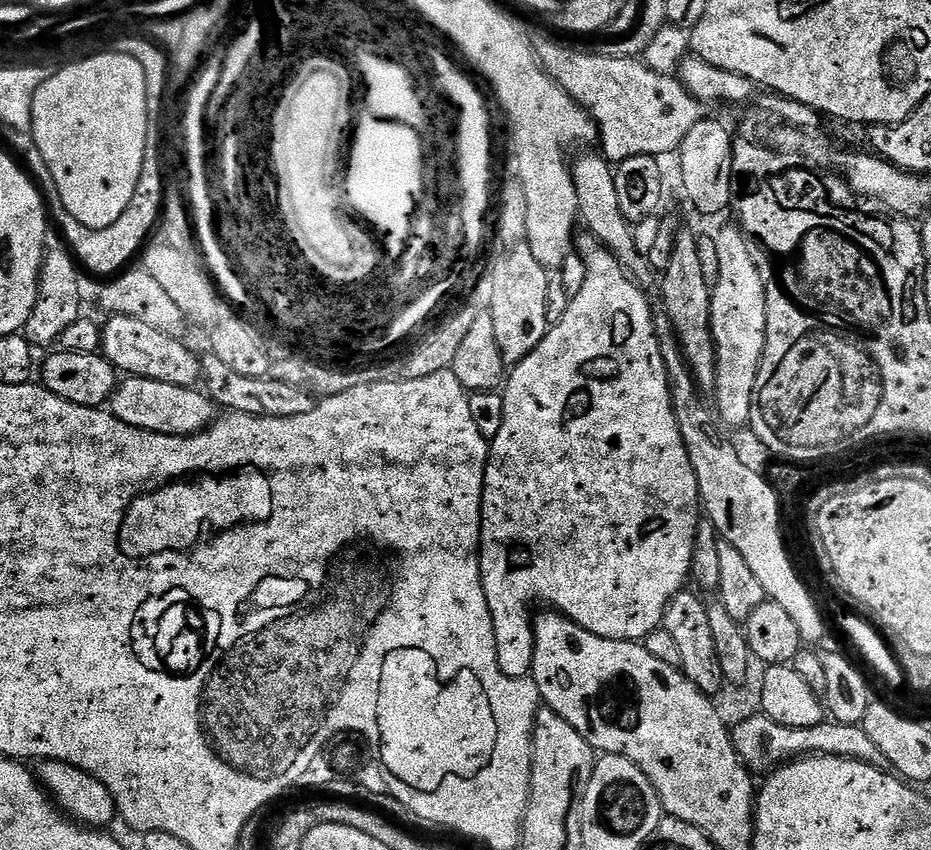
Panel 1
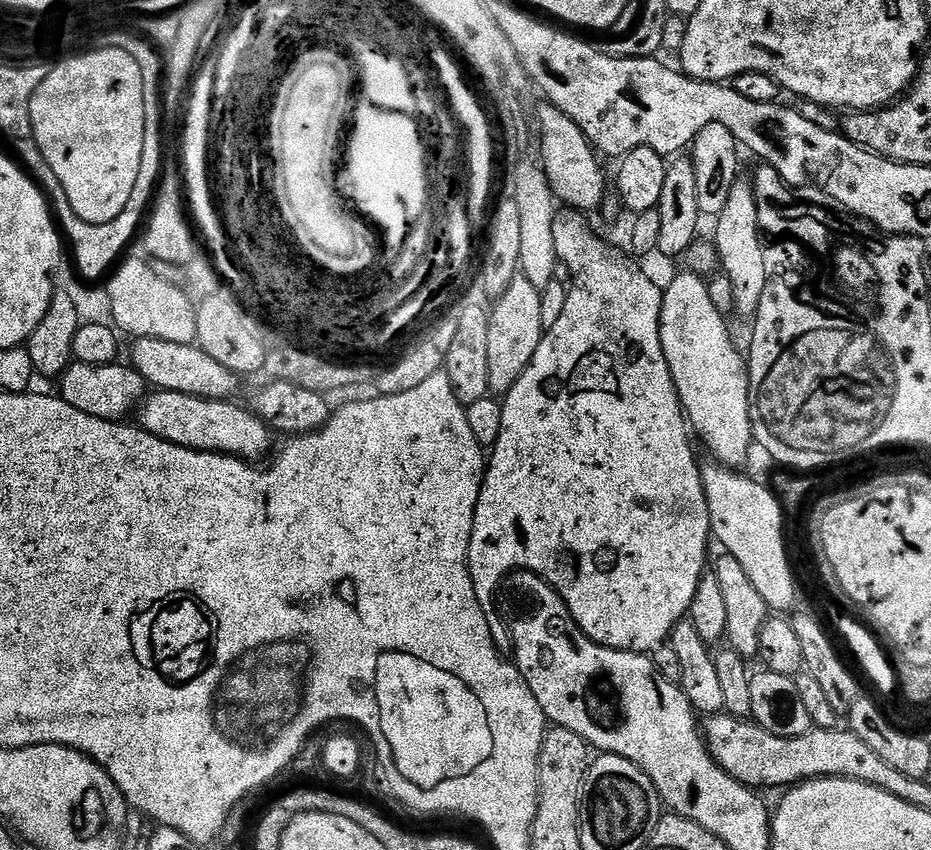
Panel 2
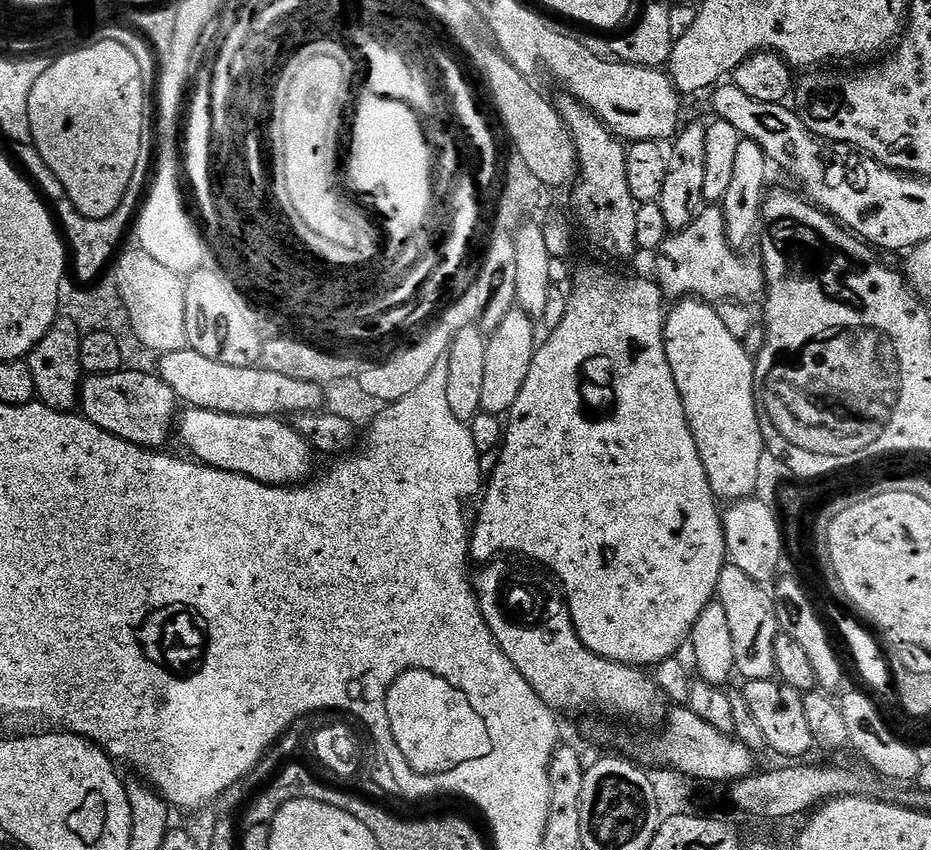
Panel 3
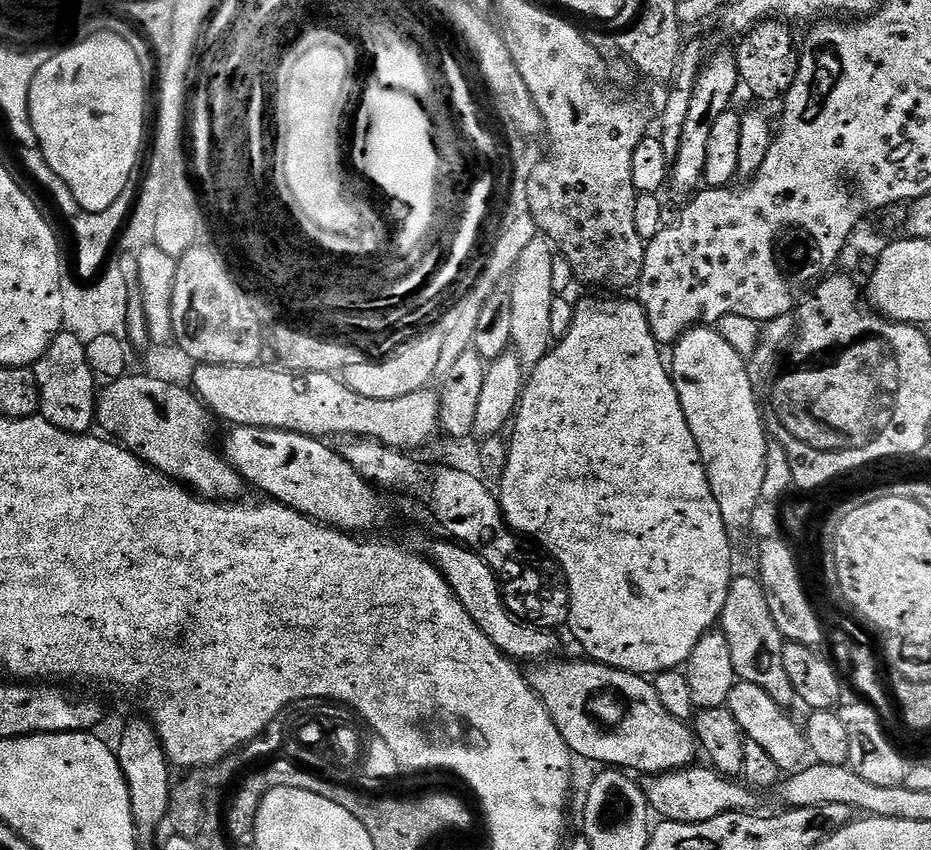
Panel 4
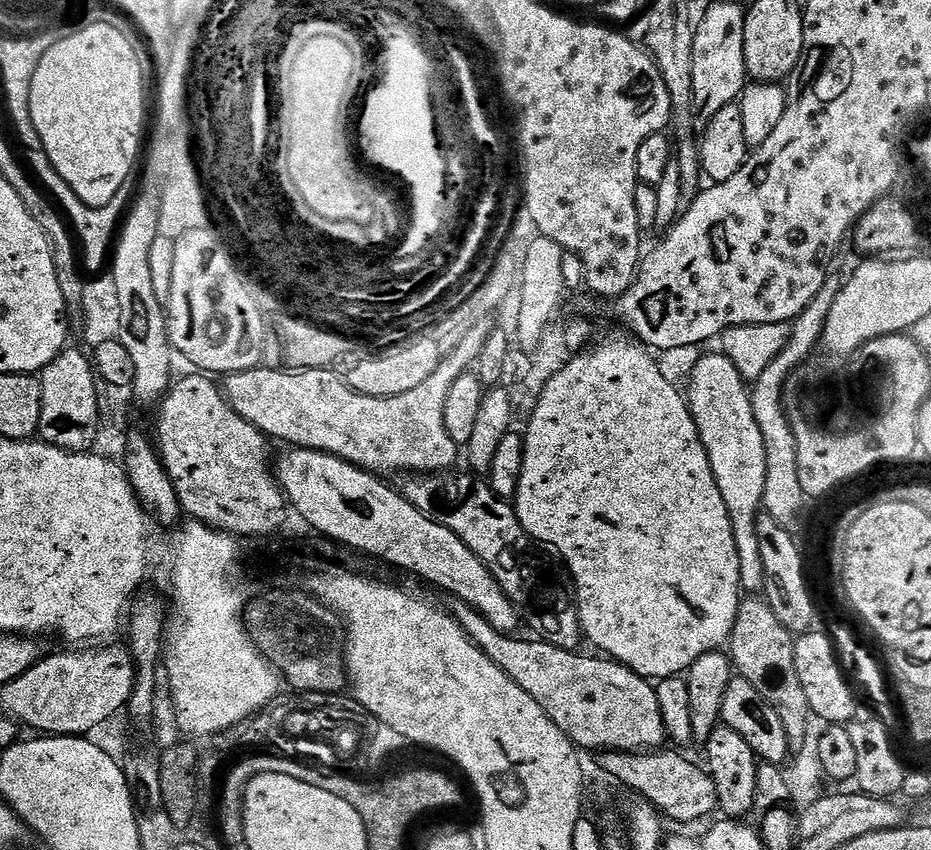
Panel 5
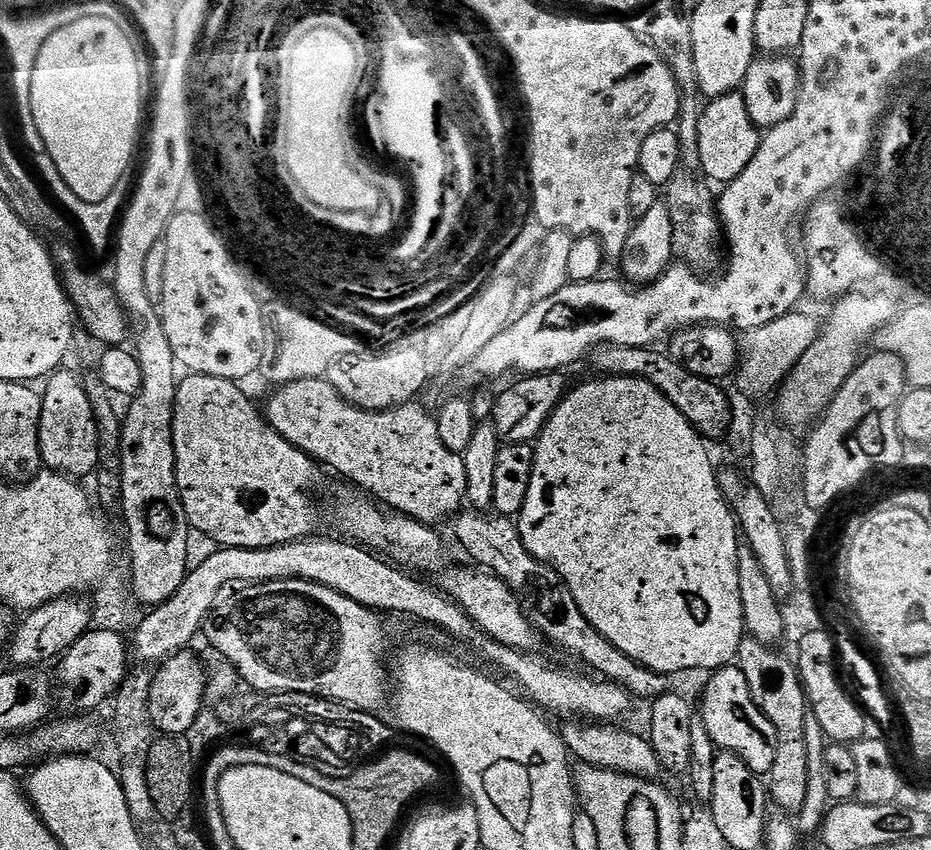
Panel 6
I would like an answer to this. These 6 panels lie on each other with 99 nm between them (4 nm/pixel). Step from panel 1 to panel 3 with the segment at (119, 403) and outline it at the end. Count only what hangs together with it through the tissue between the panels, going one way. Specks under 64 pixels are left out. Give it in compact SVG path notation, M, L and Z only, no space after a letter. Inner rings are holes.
M185 407L178 416L178 436L179 432L181 442L193 452L189 453L199 463L209 464L211 468L281 486L295 486L313 475L313 448L284 418L239 416Z

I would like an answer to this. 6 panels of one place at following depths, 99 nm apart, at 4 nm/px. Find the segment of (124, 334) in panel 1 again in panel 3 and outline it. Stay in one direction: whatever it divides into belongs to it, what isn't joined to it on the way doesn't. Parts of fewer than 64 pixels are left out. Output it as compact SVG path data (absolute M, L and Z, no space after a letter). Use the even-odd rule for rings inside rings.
M190 347L176 353L161 355L158 361L160 379L166 382L166 386L170 386L170 390L174 390L177 401L190 408L239 416L279 417L281 414L288 414L284 412L310 412L319 409L325 403L324 388L319 384L276 374L261 366L239 368L226 366L222 362L210 362L210 358L198 354Z

